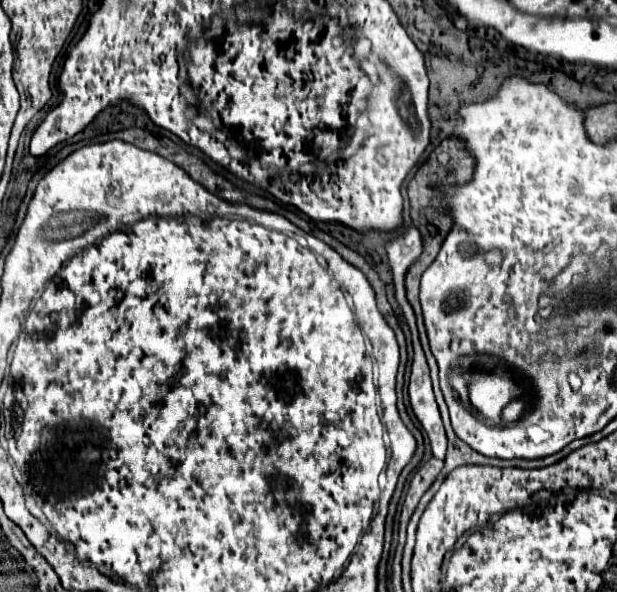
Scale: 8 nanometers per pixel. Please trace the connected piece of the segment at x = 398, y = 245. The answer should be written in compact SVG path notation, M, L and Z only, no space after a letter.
M411 226L401 238L389 242L385 248L387 248L389 266L393 270L393 282L395 282L397 302L401 304L405 316L415 316L413 314L413 308L407 302L407 296L405 296L405 276L407 276L409 268L423 254L423 238L421 238L421 232L415 226Z

